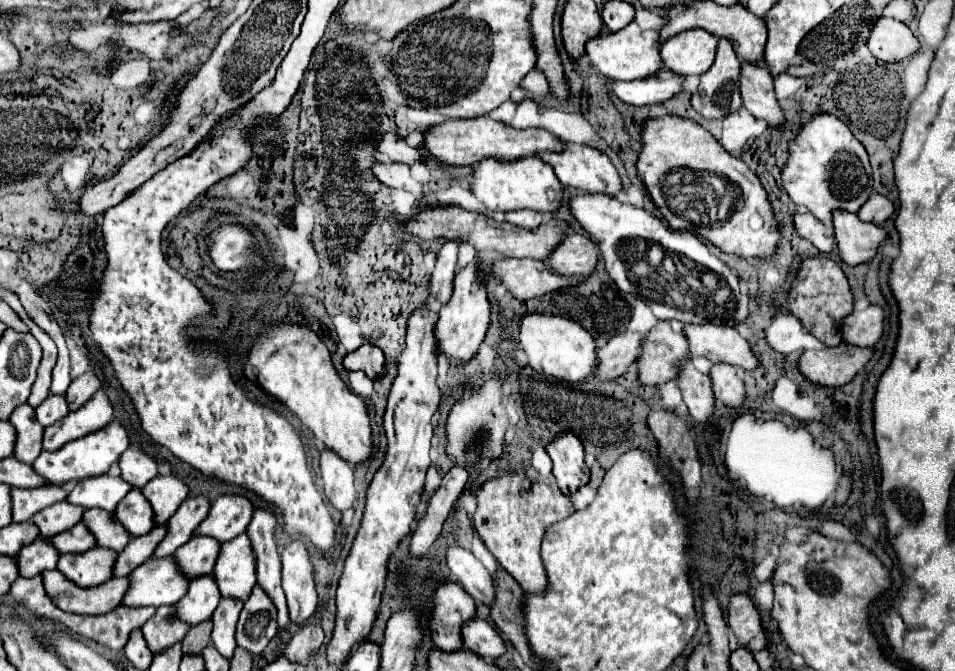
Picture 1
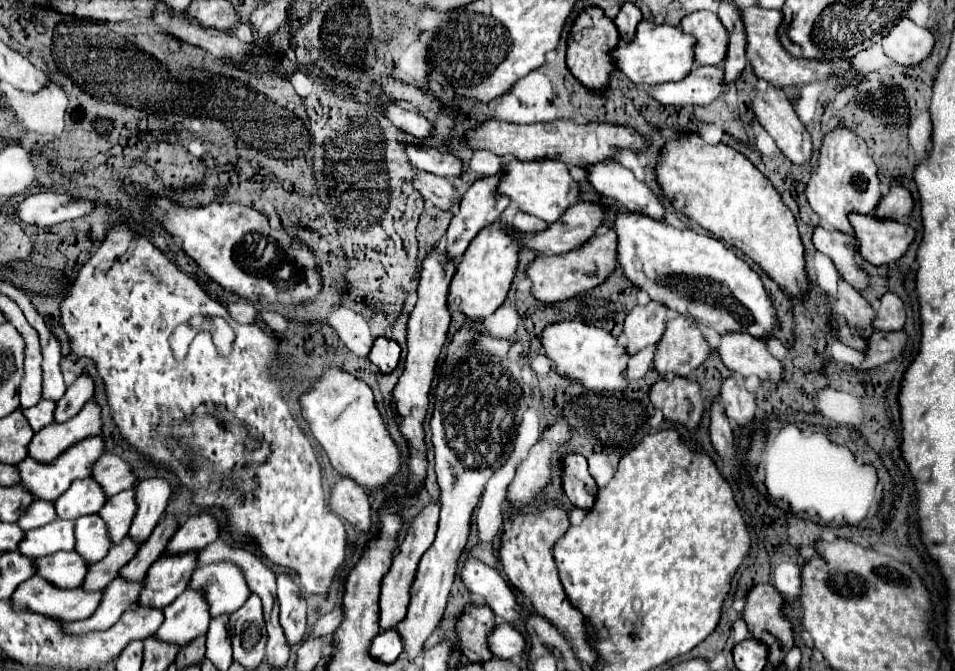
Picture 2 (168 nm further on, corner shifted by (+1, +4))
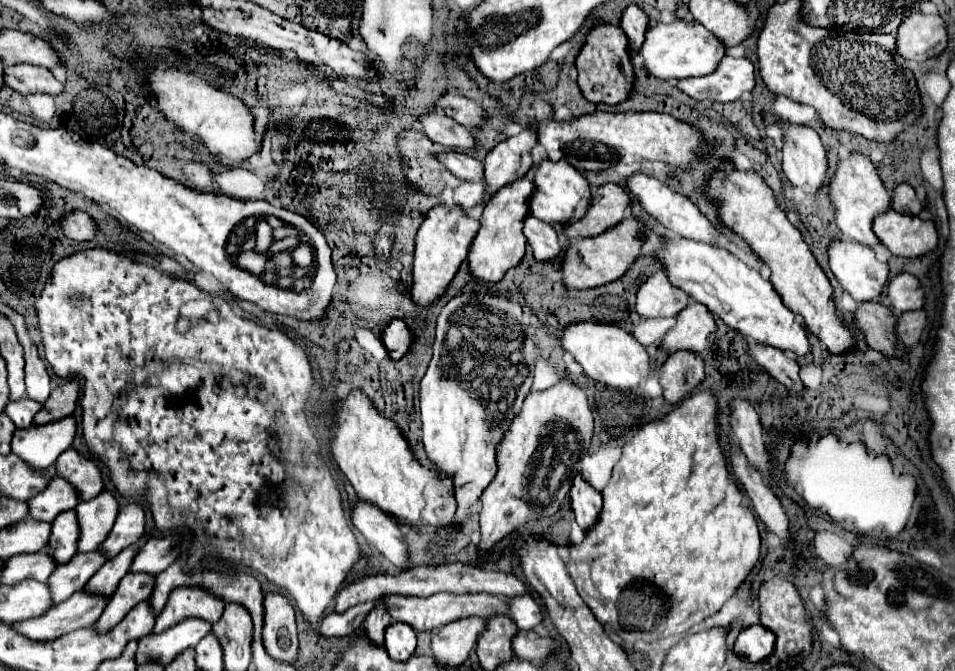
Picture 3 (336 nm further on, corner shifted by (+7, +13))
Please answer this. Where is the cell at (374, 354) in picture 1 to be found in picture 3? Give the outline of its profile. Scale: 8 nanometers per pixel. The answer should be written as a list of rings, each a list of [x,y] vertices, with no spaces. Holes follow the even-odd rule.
[[[399,318],[391,320],[391,324],[383,330],[383,342],[385,342],[385,346],[389,350],[389,356],[393,360],[403,358],[409,352],[413,340],[415,340],[415,334]]]

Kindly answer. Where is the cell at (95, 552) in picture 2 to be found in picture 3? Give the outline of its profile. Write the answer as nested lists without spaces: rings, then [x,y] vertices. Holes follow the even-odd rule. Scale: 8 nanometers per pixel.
[[[65,510],[51,522],[51,536],[45,552],[59,564],[69,562],[77,554],[77,514]]]

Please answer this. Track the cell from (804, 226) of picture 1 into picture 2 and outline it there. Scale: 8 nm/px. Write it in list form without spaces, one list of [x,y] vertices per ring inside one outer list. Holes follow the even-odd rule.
[[[821,225],[815,227],[813,231],[813,245],[817,251],[829,255],[835,263],[835,267],[839,269],[841,277],[855,285],[857,289],[865,289],[867,283],[869,283],[869,277],[867,273],[863,273],[859,269],[859,265],[853,261],[853,255],[855,253],[855,237],[849,235],[849,233],[841,233],[841,231],[829,231],[829,229],[823,229]]]

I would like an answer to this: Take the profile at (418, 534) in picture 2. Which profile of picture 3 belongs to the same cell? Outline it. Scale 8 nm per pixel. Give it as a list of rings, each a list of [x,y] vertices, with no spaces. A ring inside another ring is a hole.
[[[377,606],[377,610],[373,610],[365,622],[363,622],[363,632],[365,636],[375,644],[375,646],[383,646],[383,640],[385,640],[385,628],[389,626],[389,614],[385,614],[385,606]]]

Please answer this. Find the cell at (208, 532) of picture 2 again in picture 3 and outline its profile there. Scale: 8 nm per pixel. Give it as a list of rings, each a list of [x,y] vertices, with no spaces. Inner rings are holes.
[[[175,536],[149,538],[137,550],[129,572],[145,572],[145,574],[157,576],[169,564],[173,564],[177,556],[179,556],[179,550],[175,548]]]

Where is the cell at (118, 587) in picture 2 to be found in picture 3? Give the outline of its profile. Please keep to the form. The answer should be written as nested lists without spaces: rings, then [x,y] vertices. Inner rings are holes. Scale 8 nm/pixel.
[[[77,592],[69,600],[53,606],[41,616],[15,622],[13,630],[29,640],[49,642],[77,628],[91,626],[101,616],[103,608],[105,608],[103,598],[93,598],[85,592]]]

